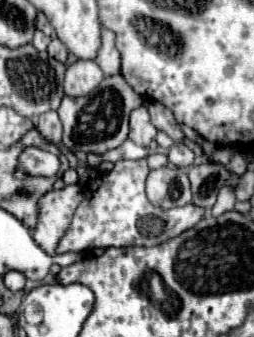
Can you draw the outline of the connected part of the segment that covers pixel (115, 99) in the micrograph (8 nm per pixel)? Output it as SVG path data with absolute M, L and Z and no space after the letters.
M121 75L103 79L91 95L85 95L85 97L65 95L57 109L63 123L63 145L69 151L81 149L85 153L87 151L103 153L107 149L119 147L127 139L127 133L129 133L129 113L141 103L143 99L131 89L131 85Z

